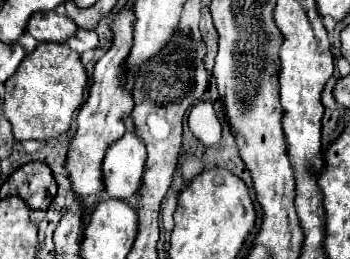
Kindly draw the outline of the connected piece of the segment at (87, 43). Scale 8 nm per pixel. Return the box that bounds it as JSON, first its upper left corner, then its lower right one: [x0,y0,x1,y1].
[67,30,97,52]

